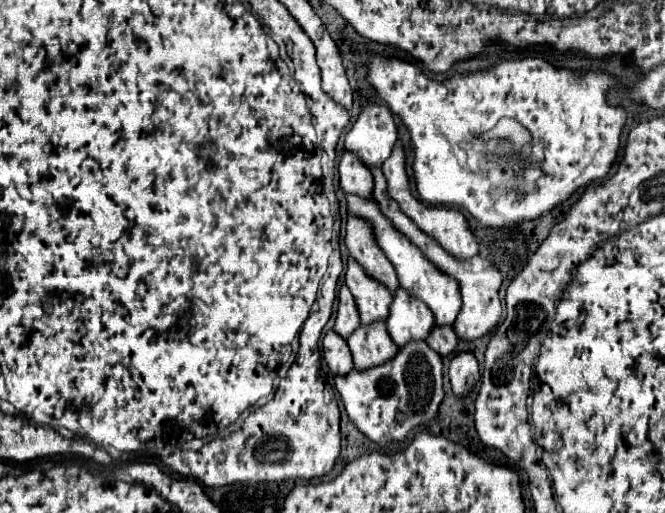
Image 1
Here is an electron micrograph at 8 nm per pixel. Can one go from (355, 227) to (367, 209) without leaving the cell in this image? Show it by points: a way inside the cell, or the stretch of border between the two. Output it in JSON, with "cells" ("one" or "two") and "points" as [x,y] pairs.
{"cells":"two","points":[[349,215],[360,217],[360,219],[367,221],[371,225],[379,248],[382,248],[383,254],[395,267],[400,287]]}

